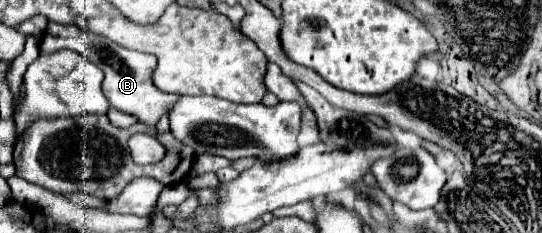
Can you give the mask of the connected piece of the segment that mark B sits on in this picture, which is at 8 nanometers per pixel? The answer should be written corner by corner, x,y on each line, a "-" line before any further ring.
47,22
47,28
41,38
41,54
51,54
57,50
75,50
77,54
95,62
105,72
103,90
105,90
105,96
111,102
111,106
119,108
121,112
131,112
133,116
139,118
139,122
155,126
157,120
175,106
175,100
179,100
179,94
167,94
167,92
161,92
159,88
155,88
151,76
157,66
157,58
153,54
127,50
127,48
107,40
105,36
93,34
77,24

